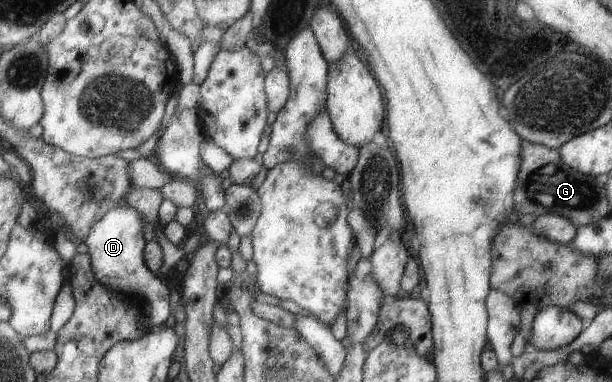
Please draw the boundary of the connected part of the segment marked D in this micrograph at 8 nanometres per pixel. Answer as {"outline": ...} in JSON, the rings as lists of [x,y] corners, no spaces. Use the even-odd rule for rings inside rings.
{"outline":[[[111,207],[93,224],[83,242],[86,244],[88,255],[91,256],[91,268],[96,281],[134,303],[139,309],[139,327],[152,330],[170,322],[173,313],[165,283],[144,263],[143,247],[146,241],[142,220],[144,217],[133,207]]]}

